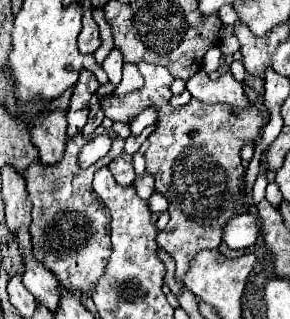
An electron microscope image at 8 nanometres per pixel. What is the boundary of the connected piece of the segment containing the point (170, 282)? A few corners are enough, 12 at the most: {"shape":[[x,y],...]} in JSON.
{"shape":[[158,250],[158,258],[166,264],[166,286],[174,294],[180,292],[174,280],[174,260],[164,250]]}

